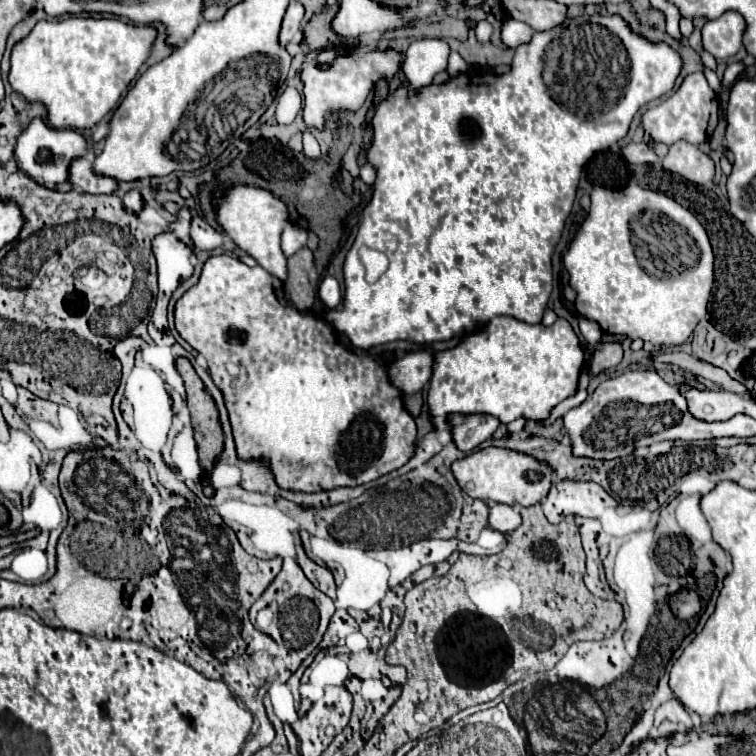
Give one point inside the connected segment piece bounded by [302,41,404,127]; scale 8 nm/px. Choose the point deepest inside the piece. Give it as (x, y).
(345, 84)

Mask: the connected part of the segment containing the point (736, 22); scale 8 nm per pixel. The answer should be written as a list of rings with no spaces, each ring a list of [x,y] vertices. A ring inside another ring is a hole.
[[[734,11],[724,13],[722,17],[708,21],[702,27],[702,47],[716,59],[728,59],[740,51],[742,33],[744,33],[742,17],[738,17],[738,13]]]

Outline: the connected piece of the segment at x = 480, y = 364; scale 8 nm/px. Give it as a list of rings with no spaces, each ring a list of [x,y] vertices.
[[[512,317],[492,319],[488,325],[474,335],[462,337],[460,345],[448,351],[442,351],[434,359],[434,375],[430,379],[428,405],[436,431],[448,431],[446,417],[450,413],[488,413],[500,419],[500,423],[514,421],[518,417],[542,421],[550,415],[552,407],[560,401],[572,397],[578,389],[578,377],[584,365],[584,349],[574,333],[572,325],[566,319],[556,319],[554,325],[546,327],[542,323],[528,325]]]

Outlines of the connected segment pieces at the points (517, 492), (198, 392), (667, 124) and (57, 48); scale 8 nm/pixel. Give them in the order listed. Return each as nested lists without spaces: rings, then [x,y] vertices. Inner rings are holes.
[[[486,447],[476,453],[470,453],[464,459],[456,461],[452,465],[452,471],[458,477],[458,483],[462,485],[462,489],[470,497],[482,499],[486,503],[530,507],[540,503],[540,499],[548,495],[552,485],[552,469],[548,473],[548,465],[544,465],[544,461],[540,463],[528,453],[502,449],[502,447]]]
[[[180,357],[176,361],[176,369],[186,385],[186,405],[192,417],[194,439],[198,443],[200,453],[200,465],[210,473],[218,461],[218,455],[222,453],[224,443],[218,409],[212,395],[206,391],[202,379],[196,375],[188,359]]]
[[[704,73],[688,75],[682,87],[670,99],[662,101],[656,107],[650,107],[642,117],[646,133],[650,133],[656,143],[666,145],[672,145],[676,141],[690,141],[694,145],[700,145],[710,139],[716,123],[718,123],[718,99],[716,93],[710,89]]]
[[[116,17],[38,21],[30,35],[14,47],[8,79],[16,93],[48,107],[52,127],[90,129],[118,107],[122,93],[146,61],[154,37],[152,27],[124,23]]]

